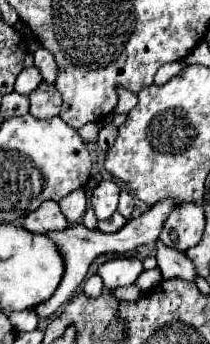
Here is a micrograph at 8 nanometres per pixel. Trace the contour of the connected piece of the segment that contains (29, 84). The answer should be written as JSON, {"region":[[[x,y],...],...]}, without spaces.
{"region":[[[26,67],[26,69],[22,69],[22,73],[18,75],[18,79],[16,79],[16,93],[22,93],[22,95],[30,95],[36,87],[38,87],[38,83],[42,81],[42,75],[40,75],[40,71],[36,69],[36,67]]]}

